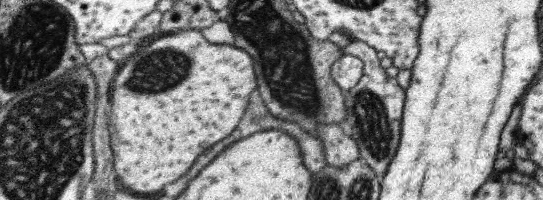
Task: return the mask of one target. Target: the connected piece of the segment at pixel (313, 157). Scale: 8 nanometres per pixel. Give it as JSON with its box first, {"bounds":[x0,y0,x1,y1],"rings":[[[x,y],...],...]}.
{"bounds":[264,113,327,175],"rings":[[[266,113],[266,115],[270,115],[268,117],[270,121],[264,121],[264,125],[266,125],[264,129],[279,129],[296,138],[298,146],[302,149],[302,163],[304,163],[304,167],[310,171],[311,175],[324,169],[327,163],[325,162],[324,152],[322,151],[322,142],[320,142],[318,137],[310,137],[306,131],[300,130],[300,127],[294,123],[276,119],[270,113]]]}

